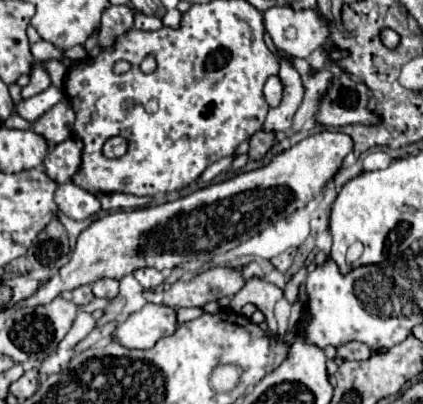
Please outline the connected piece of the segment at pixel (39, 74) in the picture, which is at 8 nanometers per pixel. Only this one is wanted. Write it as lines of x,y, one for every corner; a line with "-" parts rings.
34,63
32,71
30,71
30,83
22,89
22,97
28,99
34,93
42,93
42,89
48,89
50,85
52,85
52,81
50,81
46,67
42,63

